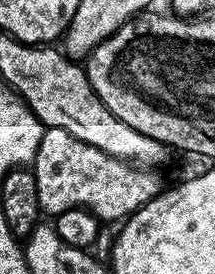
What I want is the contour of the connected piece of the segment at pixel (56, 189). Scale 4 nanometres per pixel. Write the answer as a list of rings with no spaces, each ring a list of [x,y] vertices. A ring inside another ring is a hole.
[[[52,126],[44,129],[33,169],[39,208],[44,215],[87,210],[103,224],[130,218],[149,200],[157,197],[165,184],[155,175],[158,173],[154,169],[122,162],[101,152],[101,148],[93,148],[85,144],[85,140],[77,140],[77,136],[69,136],[69,132]]]

